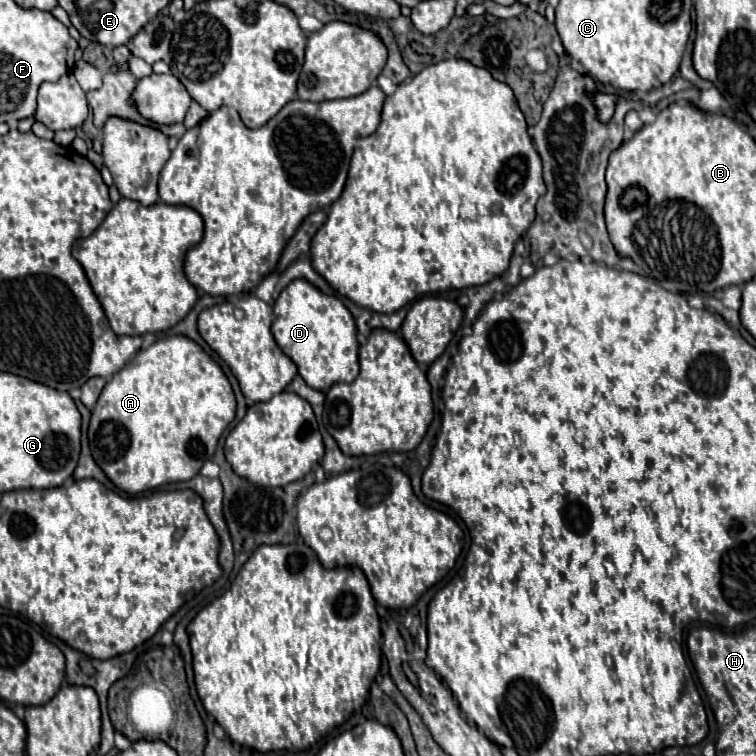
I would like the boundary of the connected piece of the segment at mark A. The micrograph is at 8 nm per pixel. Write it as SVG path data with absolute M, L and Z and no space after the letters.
M165 336L165 338L159 338L153 346L145 348L145 350L139 350L123 370L119 370L109 382L107 386L103 388L93 412L91 412L91 426L89 426L89 444L91 444L91 452L93 452L93 458L95 462L99 464L99 468L109 476L109 480L123 492L127 494L141 494L141 492L147 492L147 490L153 490L161 484L169 484L169 482L181 482L181 480L191 480L199 470L201 466L211 460L211 456L215 454L215 448L217 448L217 442L223 434L223 430L233 422L235 418L235 394L231 390L231 382L229 378L225 376L225 372L221 370L221 366L197 344L193 342L191 338L187 336Z

